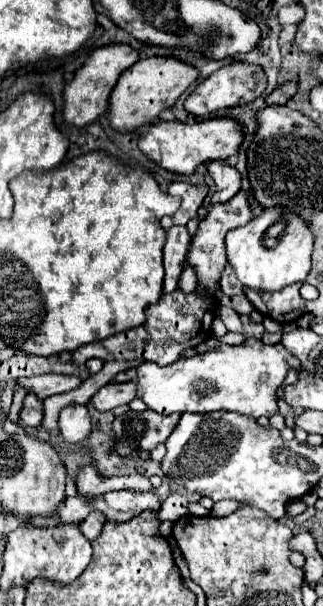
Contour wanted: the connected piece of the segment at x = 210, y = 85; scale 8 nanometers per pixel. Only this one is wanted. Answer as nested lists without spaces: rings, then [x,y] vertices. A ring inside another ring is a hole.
[[[232,62],[228,66],[222,66],[220,70],[212,72],[206,80],[202,80],[194,92],[186,98],[184,108],[192,116],[208,116],[216,110],[232,108],[232,106],[242,106],[258,98],[266,90],[266,74],[260,66],[256,64],[246,64],[246,62]]]

